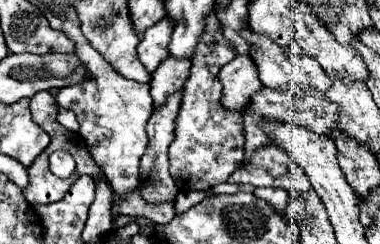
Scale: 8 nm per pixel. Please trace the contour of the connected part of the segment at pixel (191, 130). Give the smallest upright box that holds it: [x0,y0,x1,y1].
[169,17,243,193]

